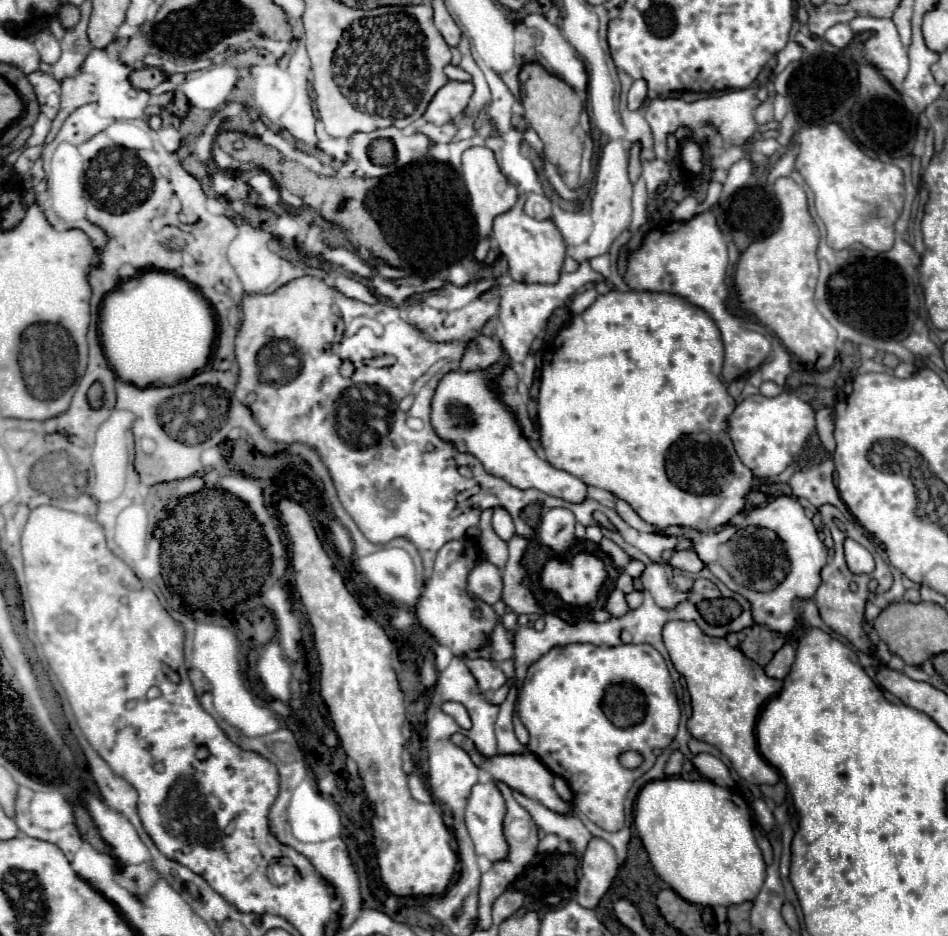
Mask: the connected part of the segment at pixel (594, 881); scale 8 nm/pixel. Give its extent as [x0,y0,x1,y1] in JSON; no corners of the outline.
[576,838,618,908]

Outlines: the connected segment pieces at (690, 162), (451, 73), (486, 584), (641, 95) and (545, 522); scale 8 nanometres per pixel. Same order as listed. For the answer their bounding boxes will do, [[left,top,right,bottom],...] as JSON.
[[682,140,702,174],[444,64,470,82],[468,562,502,604],[628,80,648,110],[538,508,574,558]]

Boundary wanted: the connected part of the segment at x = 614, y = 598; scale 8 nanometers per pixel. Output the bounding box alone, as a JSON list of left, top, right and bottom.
[604,589,628,618]

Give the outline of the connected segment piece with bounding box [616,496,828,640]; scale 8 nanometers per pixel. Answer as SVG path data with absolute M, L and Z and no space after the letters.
M778 496L766 506L750 510L740 524L724 526L720 532L700 532L682 526L656 528L646 524L624 500L616 500L616 512L628 526L640 532L664 532L664 536L690 540L692 550L700 556L700 560L704 560L706 568L722 584L752 604L756 624L764 624L766 628L772 628L772 632L780 632L786 640L794 640L796 618L792 604L796 598L808 600L814 596L816 588L820 586L820 570L828 558L828 550L818 538L812 520L796 500Z

